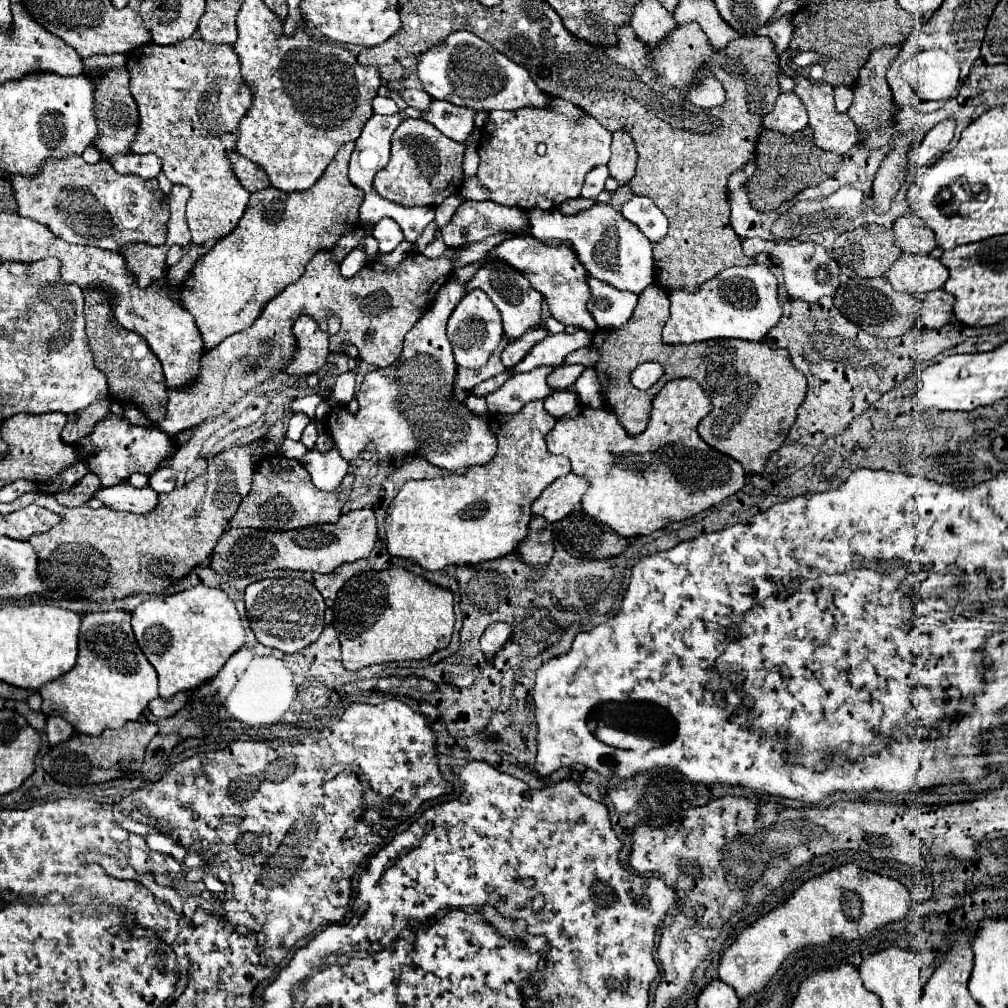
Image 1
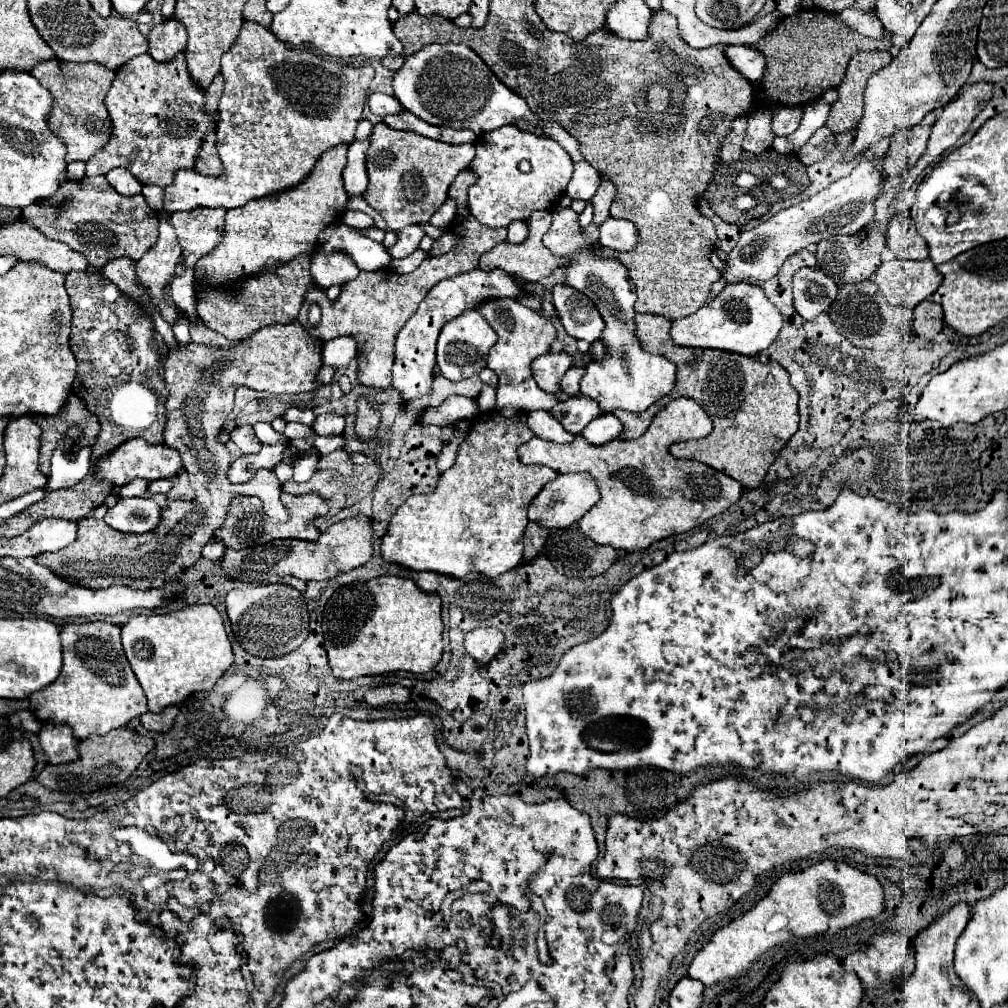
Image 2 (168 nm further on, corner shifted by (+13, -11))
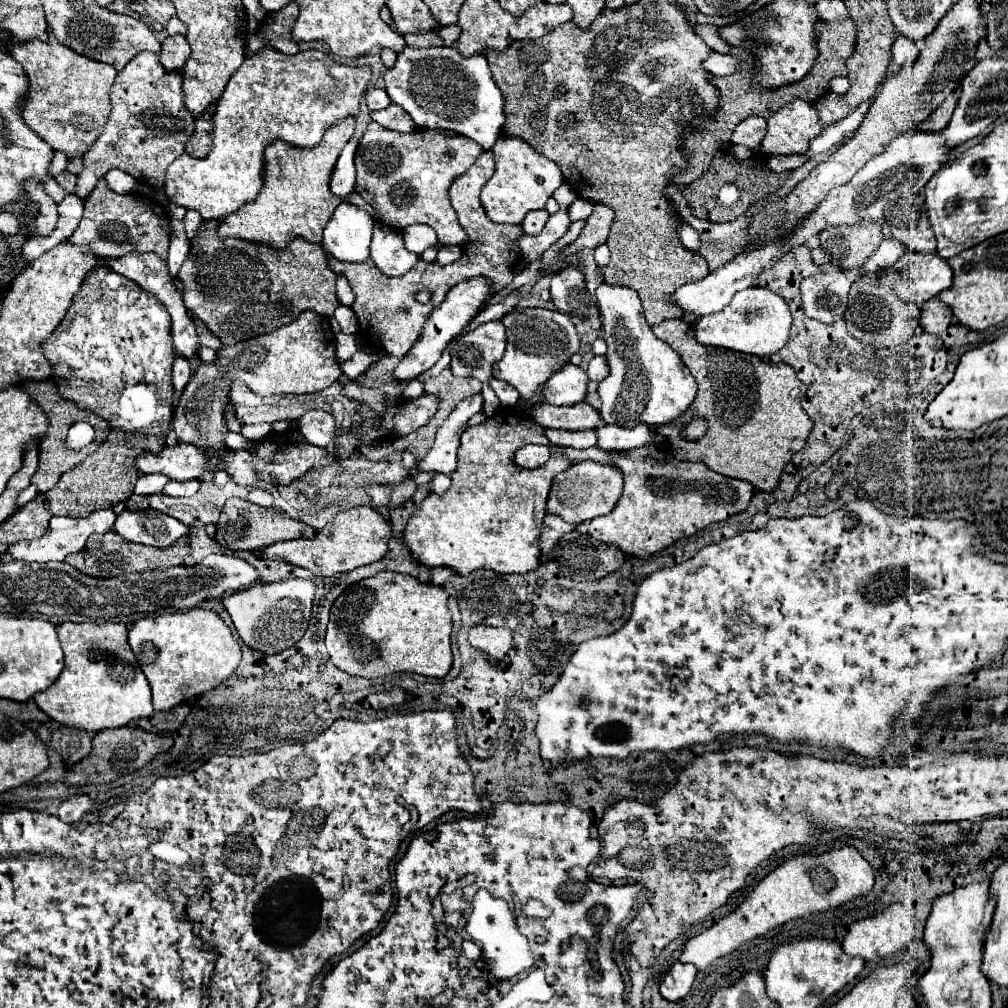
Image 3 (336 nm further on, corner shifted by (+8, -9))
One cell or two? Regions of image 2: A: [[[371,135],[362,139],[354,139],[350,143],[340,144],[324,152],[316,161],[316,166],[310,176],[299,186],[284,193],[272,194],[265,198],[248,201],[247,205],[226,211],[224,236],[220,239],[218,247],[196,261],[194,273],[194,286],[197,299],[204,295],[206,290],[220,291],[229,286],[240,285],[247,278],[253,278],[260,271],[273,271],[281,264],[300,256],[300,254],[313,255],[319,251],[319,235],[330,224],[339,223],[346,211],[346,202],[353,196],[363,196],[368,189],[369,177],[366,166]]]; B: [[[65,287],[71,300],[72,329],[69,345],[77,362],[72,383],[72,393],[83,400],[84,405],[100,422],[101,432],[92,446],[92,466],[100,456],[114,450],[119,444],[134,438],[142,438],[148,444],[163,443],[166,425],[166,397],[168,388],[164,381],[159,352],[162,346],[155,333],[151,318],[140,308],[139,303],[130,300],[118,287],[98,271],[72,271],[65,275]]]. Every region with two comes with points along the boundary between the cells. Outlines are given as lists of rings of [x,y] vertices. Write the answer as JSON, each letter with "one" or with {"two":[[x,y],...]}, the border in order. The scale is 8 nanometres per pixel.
{"A":{"two":[[348,145],[346,163],[341,171],[341,179],[343,189],[349,197]]},"B":"one"}

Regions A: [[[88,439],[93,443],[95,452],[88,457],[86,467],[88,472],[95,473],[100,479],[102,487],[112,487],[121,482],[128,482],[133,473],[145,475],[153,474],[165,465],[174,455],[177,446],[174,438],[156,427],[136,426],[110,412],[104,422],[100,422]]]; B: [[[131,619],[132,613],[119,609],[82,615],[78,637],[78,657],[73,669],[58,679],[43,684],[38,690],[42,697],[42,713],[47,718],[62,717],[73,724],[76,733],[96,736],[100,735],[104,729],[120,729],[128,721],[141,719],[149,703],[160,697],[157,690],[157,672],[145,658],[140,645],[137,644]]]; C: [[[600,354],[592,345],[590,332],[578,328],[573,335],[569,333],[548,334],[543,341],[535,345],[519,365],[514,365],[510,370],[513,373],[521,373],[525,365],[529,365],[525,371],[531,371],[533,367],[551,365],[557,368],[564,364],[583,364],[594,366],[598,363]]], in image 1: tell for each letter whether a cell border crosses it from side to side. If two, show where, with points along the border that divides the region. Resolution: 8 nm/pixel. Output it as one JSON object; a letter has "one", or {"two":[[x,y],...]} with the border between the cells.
{"A":"one","B":"one","C":{"two":[[591,344],[574,350],[565,359],[566,363]]}}

